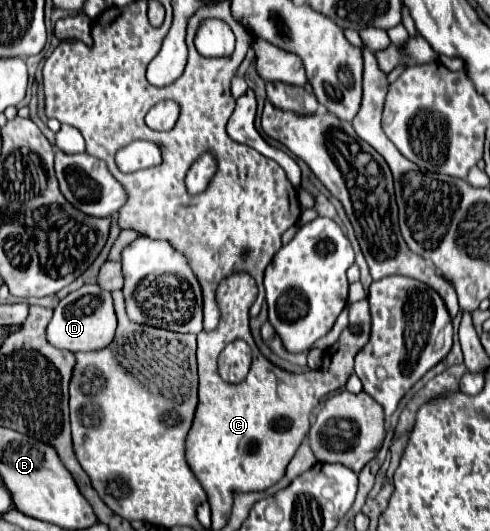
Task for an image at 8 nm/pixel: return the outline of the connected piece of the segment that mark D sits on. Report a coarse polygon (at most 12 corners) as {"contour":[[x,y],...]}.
{"contour":[[84,285],[54,309],[48,341],[100,351],[116,335],[112,293]]}

